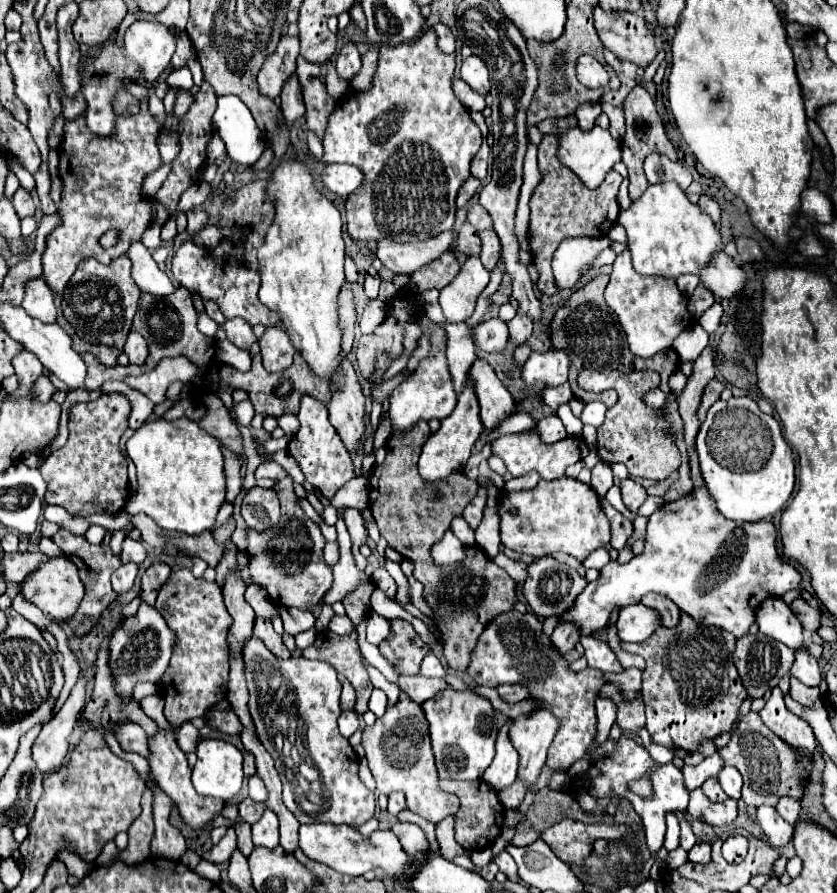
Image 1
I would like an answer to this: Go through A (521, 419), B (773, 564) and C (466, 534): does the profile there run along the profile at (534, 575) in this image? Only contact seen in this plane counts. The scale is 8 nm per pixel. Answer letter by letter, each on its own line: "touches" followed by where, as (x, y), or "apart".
A: apart
B: touches (575, 599)
C: apart

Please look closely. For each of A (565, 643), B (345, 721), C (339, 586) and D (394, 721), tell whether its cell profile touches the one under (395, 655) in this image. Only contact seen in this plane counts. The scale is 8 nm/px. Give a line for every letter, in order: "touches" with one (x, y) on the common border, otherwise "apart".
A: apart
B: apart
C: apart
D: apart

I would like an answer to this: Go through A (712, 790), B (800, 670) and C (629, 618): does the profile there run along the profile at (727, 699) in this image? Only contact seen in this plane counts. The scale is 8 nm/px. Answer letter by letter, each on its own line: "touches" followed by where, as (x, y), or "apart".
A: apart
B: apart
C: touches (644, 640)

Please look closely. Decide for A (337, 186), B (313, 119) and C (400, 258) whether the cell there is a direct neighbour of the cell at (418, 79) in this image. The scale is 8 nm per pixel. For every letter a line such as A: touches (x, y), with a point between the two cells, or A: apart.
A: touches (352, 165)
B: touches (327, 120)
C: touches (413, 241)

